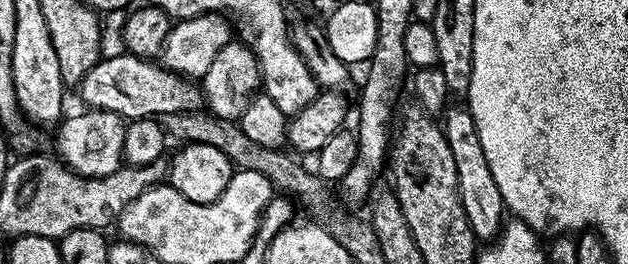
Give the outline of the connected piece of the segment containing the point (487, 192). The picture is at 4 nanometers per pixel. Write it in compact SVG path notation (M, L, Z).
M447 106L444 111L446 123L444 130L446 140L452 149L452 157L456 157L456 177L460 201L464 205L464 213L468 217L468 225L474 231L475 240L490 241L501 232L504 226L504 208L500 189L496 189L496 181L492 178L492 169L488 169L488 161L484 157L484 149L480 149L480 137L476 133L474 118L465 106Z

